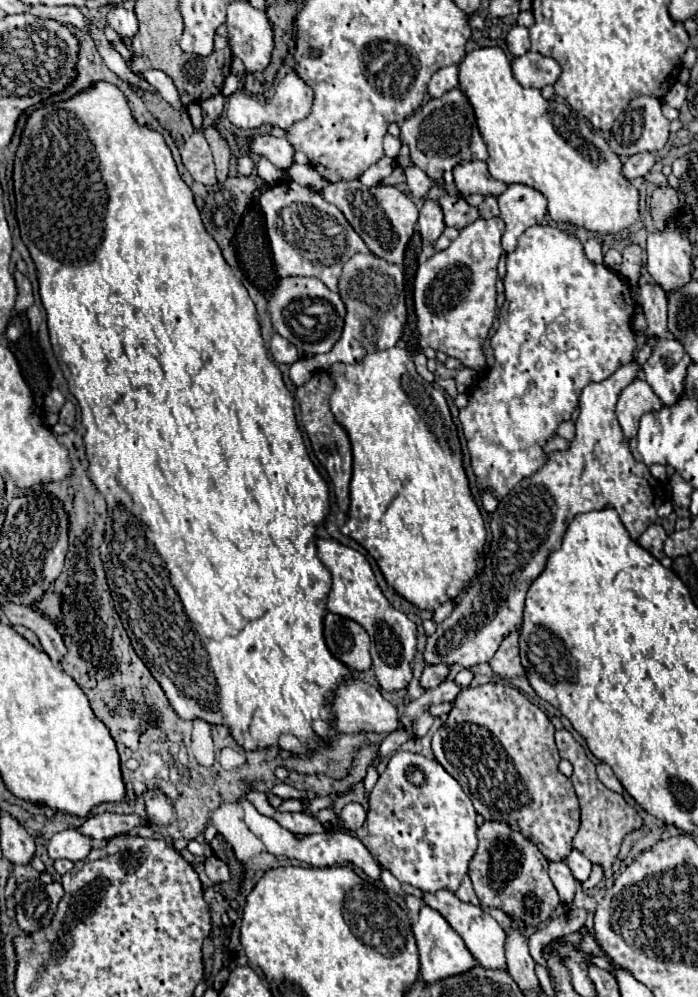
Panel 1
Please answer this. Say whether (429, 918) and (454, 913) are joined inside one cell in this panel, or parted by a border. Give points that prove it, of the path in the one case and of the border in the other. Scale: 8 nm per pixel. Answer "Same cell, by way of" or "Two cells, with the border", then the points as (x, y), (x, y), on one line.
Two cells, with the border (423, 903), (426, 903), (430, 908), (434, 908), (434, 910), (442, 914), (448, 921), (448, 924), (462, 937), (466, 948), (478, 961), (479, 965)

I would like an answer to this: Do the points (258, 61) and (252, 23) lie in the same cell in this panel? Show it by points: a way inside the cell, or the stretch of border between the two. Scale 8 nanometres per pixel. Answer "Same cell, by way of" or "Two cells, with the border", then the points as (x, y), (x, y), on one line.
Same cell, by way of (263, 42)

